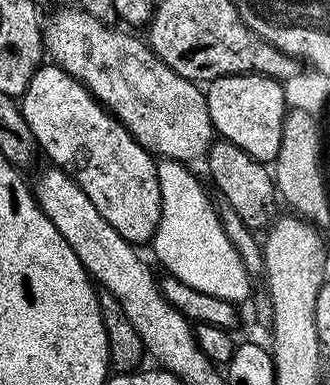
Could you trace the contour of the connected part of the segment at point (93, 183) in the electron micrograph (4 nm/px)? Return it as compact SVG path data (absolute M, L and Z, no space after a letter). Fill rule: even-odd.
M52 62L42 63L35 70L27 90L19 97L19 103L27 126L31 126L31 134L35 134L38 149L44 155L45 152L49 155L48 163L60 168L76 182L79 190L83 190L83 194L91 198L95 210L99 210L99 214L103 214L103 218L107 218L107 222L111 222L111 226L115 226L115 230L123 234L128 244L148 245L161 221L158 161L153 153L148 152L117 121L117 117L109 113L98 100L94 100L93 95L79 81Z

